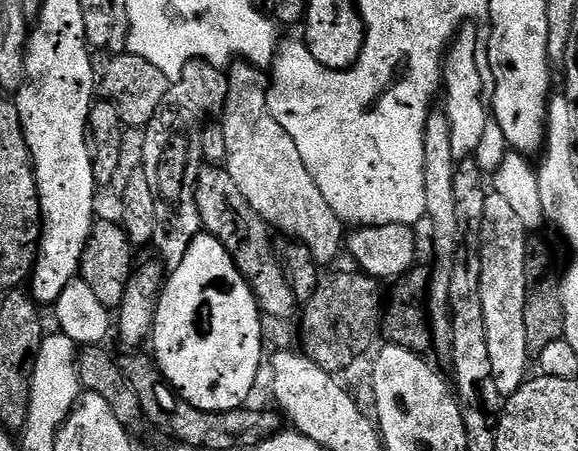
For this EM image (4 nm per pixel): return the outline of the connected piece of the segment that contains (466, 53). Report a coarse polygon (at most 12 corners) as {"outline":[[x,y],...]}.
{"outline":[[465,23],[442,58],[443,113],[458,159],[490,129],[482,41]]}

